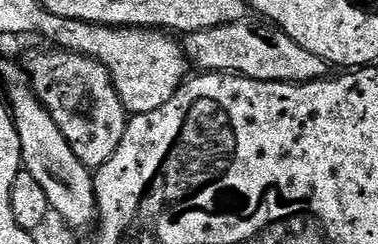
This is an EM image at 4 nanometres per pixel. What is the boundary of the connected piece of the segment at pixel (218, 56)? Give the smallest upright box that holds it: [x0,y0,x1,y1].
[184,19,331,85]

